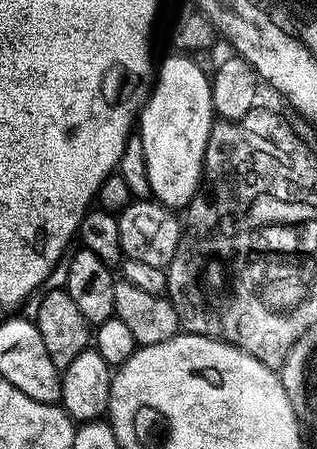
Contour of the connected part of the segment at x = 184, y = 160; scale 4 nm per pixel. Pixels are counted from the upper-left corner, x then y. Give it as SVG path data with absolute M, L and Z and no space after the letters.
M173 53L174 55L170 56L168 60L165 61L164 64L159 64L158 70L155 72L154 75L154 82L152 85L152 91L148 94L148 100L144 103L144 107L140 111L140 114L138 116L138 134L140 135L142 139L142 146L143 146L143 152L146 157L146 173L149 174L149 185L151 189L151 198L155 200L157 203L163 203L165 207L169 209L184 209L187 208L188 204L192 202L192 199L194 196L196 196L196 192L200 190L200 181L204 178L204 154L206 153L206 141L210 137L210 129L212 128L213 122L214 122L214 112L212 109L212 81L209 75L209 72L204 72L202 68L199 67L198 64L195 63L195 58L189 57L187 54L184 53Z

